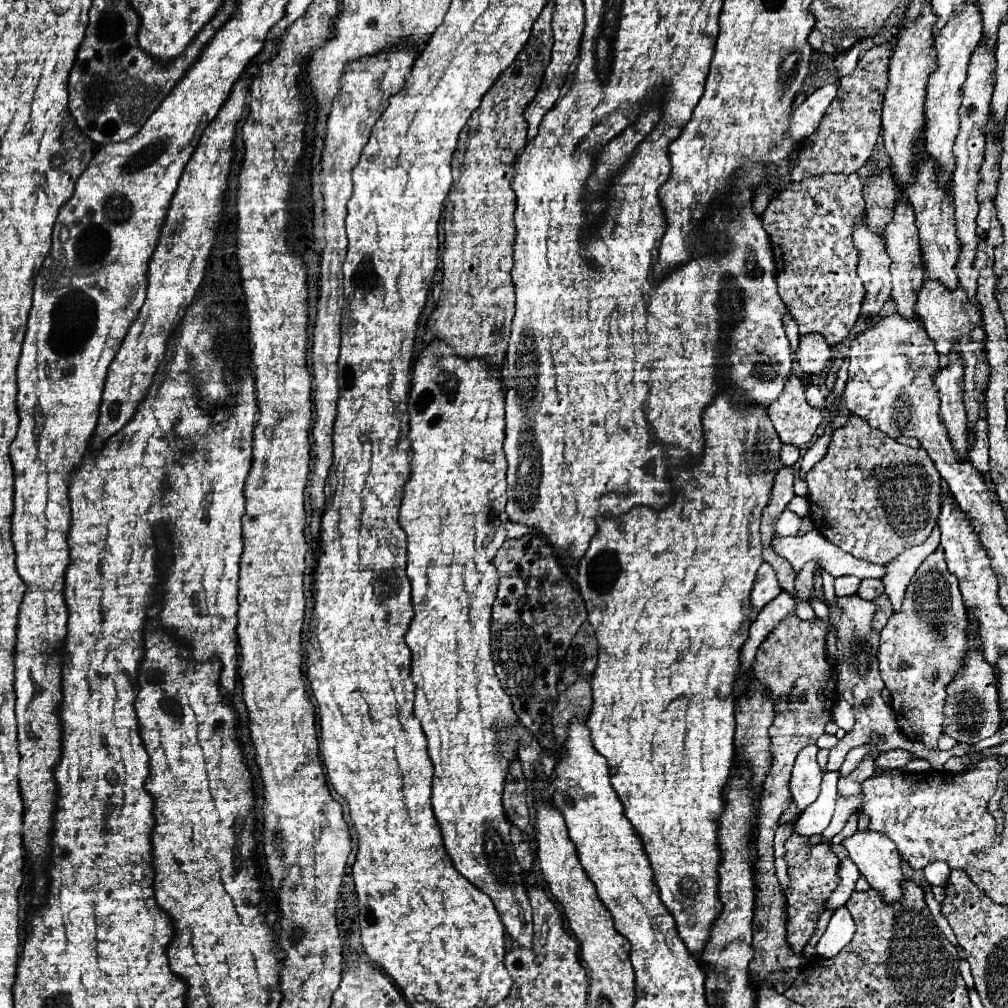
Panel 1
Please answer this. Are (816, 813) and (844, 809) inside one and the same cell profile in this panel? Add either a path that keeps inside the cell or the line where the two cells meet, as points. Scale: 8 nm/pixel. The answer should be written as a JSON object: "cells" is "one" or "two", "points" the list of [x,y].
{"cells":"two","points":[[822,834],[830,826],[830,821],[834,816],[835,806],[839,796]]}

